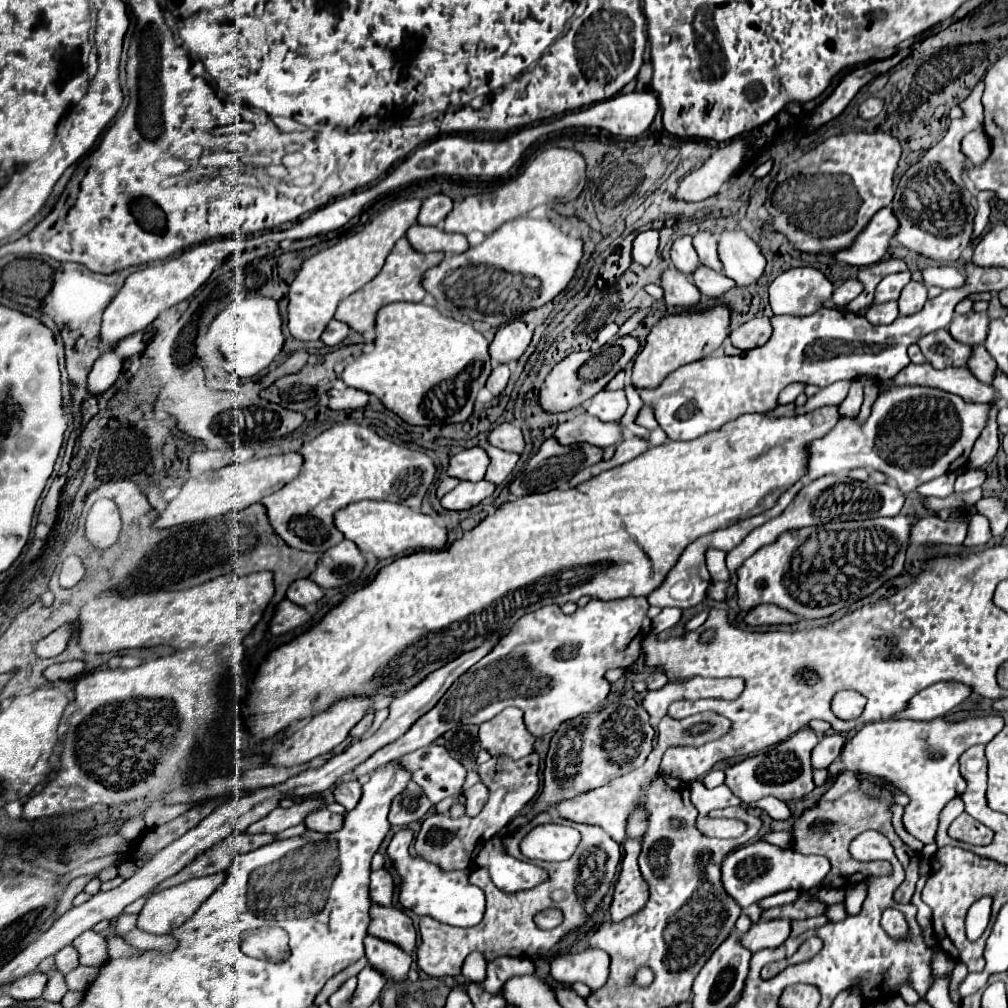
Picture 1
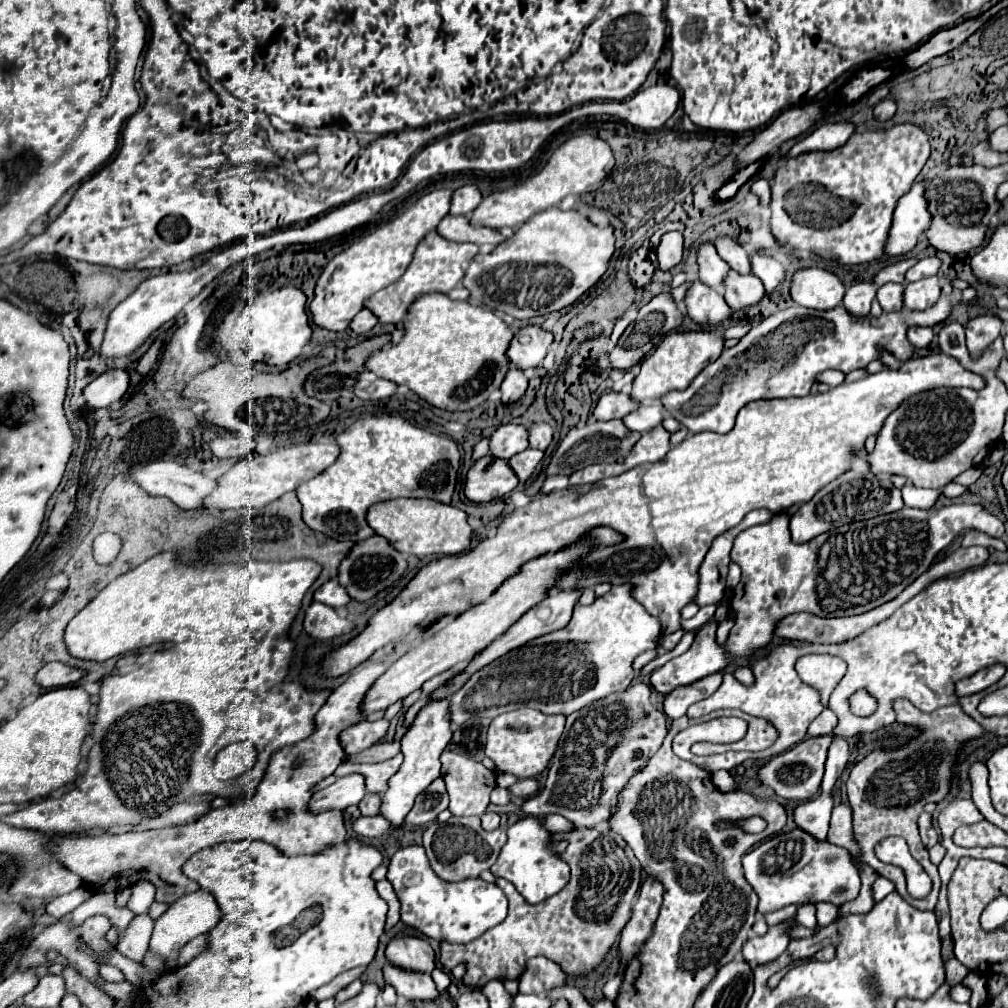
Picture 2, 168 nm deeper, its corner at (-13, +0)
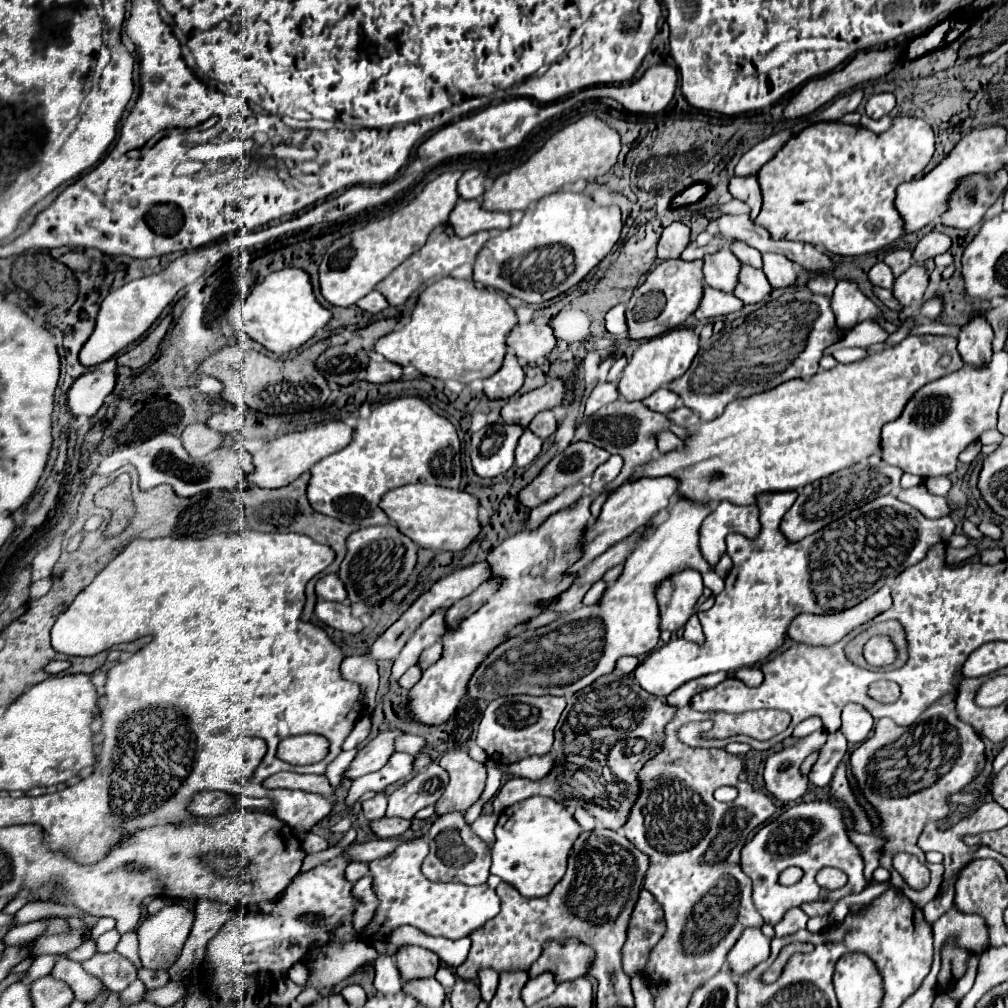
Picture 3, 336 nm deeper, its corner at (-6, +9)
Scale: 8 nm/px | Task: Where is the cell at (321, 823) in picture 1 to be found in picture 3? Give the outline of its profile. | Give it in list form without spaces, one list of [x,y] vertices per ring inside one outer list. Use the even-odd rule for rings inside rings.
[[[382,816],[380,820],[374,820],[370,822],[370,830],[378,836],[378,838],[396,838],[400,836],[402,832],[406,832],[410,826],[410,820],[404,820],[404,818],[388,818],[388,816]]]

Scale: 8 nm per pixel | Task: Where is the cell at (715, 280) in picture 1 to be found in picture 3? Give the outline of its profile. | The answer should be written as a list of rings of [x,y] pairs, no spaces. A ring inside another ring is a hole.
[[[742,264],[740,268],[740,282],[734,288],[734,294],[744,302],[744,304],[754,304],[764,300],[772,292],[772,286],[768,284],[766,276],[762,270],[748,268]]]

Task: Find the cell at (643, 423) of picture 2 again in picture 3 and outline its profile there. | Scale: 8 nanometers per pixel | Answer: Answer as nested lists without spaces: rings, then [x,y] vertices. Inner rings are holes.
[[[666,388],[656,390],[652,396],[648,396],[644,400],[644,404],[648,404],[648,408],[652,408],[654,412],[664,412],[664,414],[668,414],[672,408],[676,408],[678,402],[680,402],[680,398]]]

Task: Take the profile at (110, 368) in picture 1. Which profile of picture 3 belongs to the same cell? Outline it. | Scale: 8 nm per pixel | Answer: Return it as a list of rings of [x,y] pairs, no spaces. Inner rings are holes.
[[[94,370],[82,374],[68,390],[68,406],[74,416],[90,418],[104,404],[104,398],[114,390],[116,374]]]

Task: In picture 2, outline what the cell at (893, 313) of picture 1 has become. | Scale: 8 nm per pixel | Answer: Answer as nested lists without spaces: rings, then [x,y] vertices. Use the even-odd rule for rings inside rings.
[[[885,283],[877,289],[877,301],[881,303],[883,311],[901,311],[903,307],[903,291],[901,283]]]

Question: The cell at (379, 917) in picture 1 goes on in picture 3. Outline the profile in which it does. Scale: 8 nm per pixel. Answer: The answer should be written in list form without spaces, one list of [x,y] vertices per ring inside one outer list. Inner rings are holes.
[[[400,946],[394,954],[396,968],[400,970],[402,980],[414,980],[414,978],[428,978],[434,976],[440,958],[432,950],[426,950],[422,946]]]

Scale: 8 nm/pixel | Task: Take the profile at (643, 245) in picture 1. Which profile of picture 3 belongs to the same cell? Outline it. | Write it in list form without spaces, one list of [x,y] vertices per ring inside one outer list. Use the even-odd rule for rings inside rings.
[[[672,222],[670,226],[666,226],[658,242],[658,258],[660,260],[678,258],[680,252],[688,246],[688,234],[690,228],[682,222]]]

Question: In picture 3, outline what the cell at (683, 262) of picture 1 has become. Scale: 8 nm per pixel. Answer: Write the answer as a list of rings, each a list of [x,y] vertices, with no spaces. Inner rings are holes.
[[[720,248],[718,252],[704,256],[704,280],[716,290],[732,292],[738,282],[738,270],[740,262],[728,248]]]

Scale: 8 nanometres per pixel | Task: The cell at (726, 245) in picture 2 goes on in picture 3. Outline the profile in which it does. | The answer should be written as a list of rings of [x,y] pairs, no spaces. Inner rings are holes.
[[[734,242],[730,246],[732,254],[742,262],[742,264],[748,264],[748,266],[754,266],[754,268],[762,268],[762,258],[760,258],[760,252],[750,248],[748,244],[744,242]]]

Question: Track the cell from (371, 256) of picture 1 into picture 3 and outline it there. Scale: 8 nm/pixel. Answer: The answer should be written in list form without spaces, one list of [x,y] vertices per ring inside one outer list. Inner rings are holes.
[[[446,172],[424,186],[424,190],[412,200],[393,211],[389,216],[371,220],[365,226],[338,238],[324,254],[320,264],[320,294],[332,306],[348,308],[362,296],[374,290],[374,286],[398,268],[410,254],[420,250],[428,232],[448,220],[450,210],[458,202],[456,182],[462,172]]]

